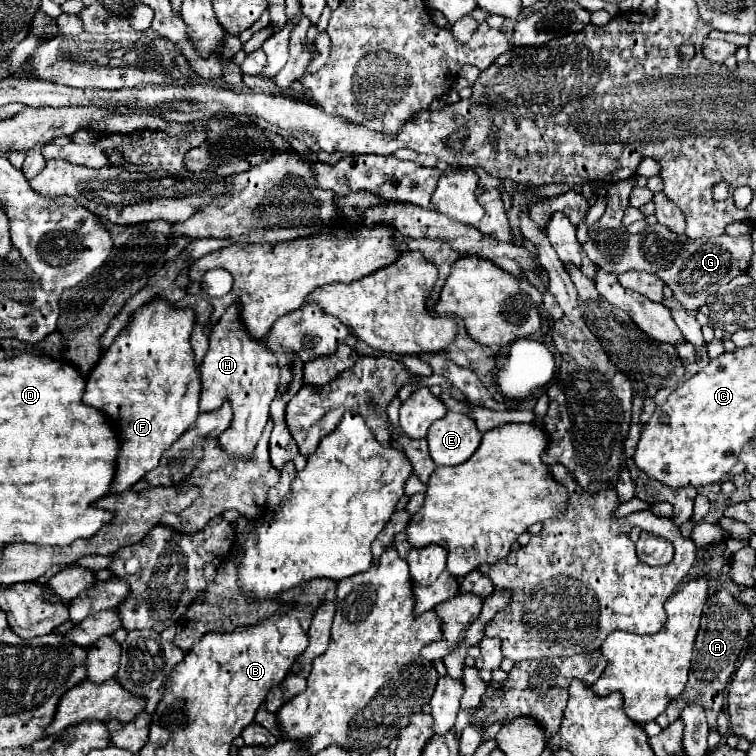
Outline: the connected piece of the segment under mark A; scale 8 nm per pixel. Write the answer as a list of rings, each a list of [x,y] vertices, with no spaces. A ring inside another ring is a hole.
[[[720,591],[716,595],[710,595],[702,613],[702,623],[698,637],[696,637],[696,645],[694,645],[694,653],[692,653],[692,665],[690,665],[690,679],[686,689],[666,707],[666,711],[662,715],[658,715],[656,723],[660,727],[668,727],[674,719],[680,717],[680,711],[686,703],[698,703],[706,709],[706,717],[708,717],[708,725],[710,729],[716,729],[716,717],[724,707],[724,693],[726,687],[730,685],[730,679],[734,675],[734,663],[738,659],[738,655],[742,653],[742,649],[746,647],[748,635],[752,631],[752,615],[748,611],[748,607],[740,601],[736,601],[728,591]]]

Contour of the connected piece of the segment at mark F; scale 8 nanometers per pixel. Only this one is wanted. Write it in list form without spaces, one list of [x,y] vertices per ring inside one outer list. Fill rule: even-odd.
[[[160,297],[150,299],[130,315],[126,327],[120,331],[114,343],[102,353],[102,359],[88,375],[84,403],[106,411],[120,425],[122,451],[118,455],[116,477],[112,485],[114,493],[130,489],[148,471],[158,467],[158,461],[164,449],[168,449],[188,427],[192,427],[194,419],[198,419],[200,415],[198,399],[202,393],[202,381],[200,381],[198,363],[194,361],[194,349],[190,343],[194,319],[196,319],[196,311],[192,307],[178,309],[166,299],[160,299]]]

